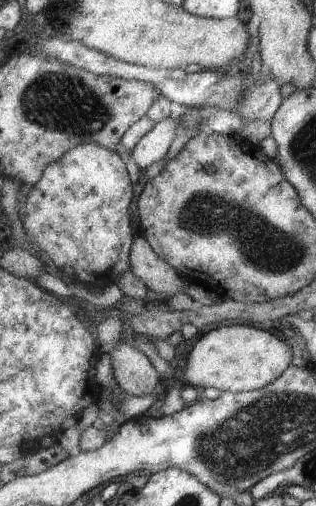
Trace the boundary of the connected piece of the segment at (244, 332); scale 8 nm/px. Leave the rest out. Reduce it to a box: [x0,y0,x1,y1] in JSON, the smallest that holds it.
[182,323,297,392]

